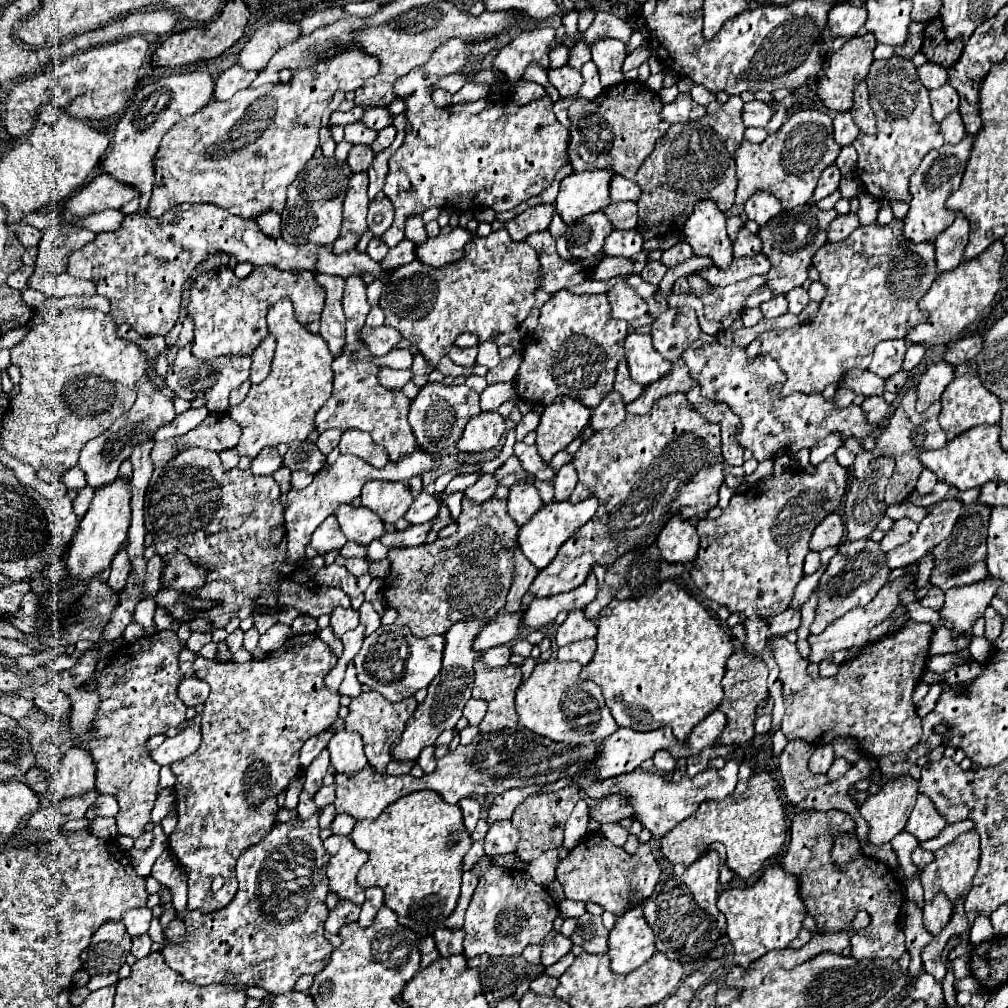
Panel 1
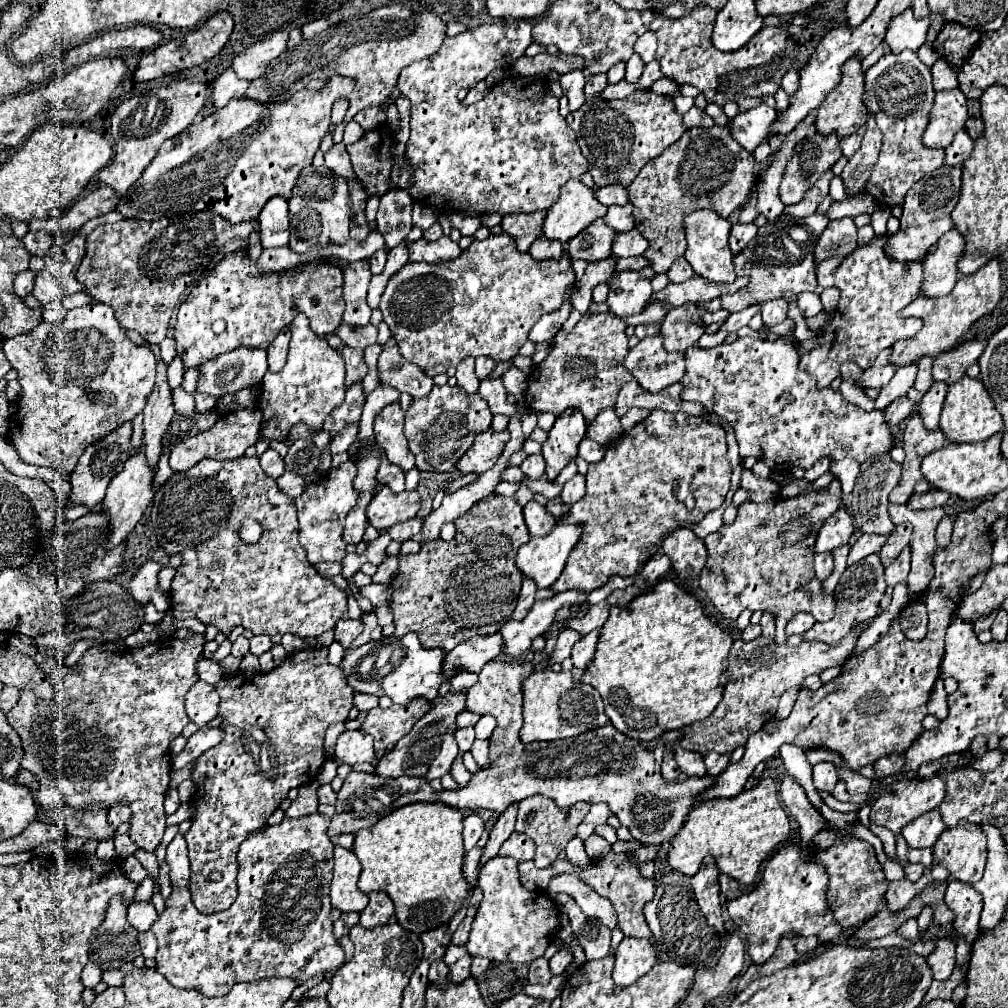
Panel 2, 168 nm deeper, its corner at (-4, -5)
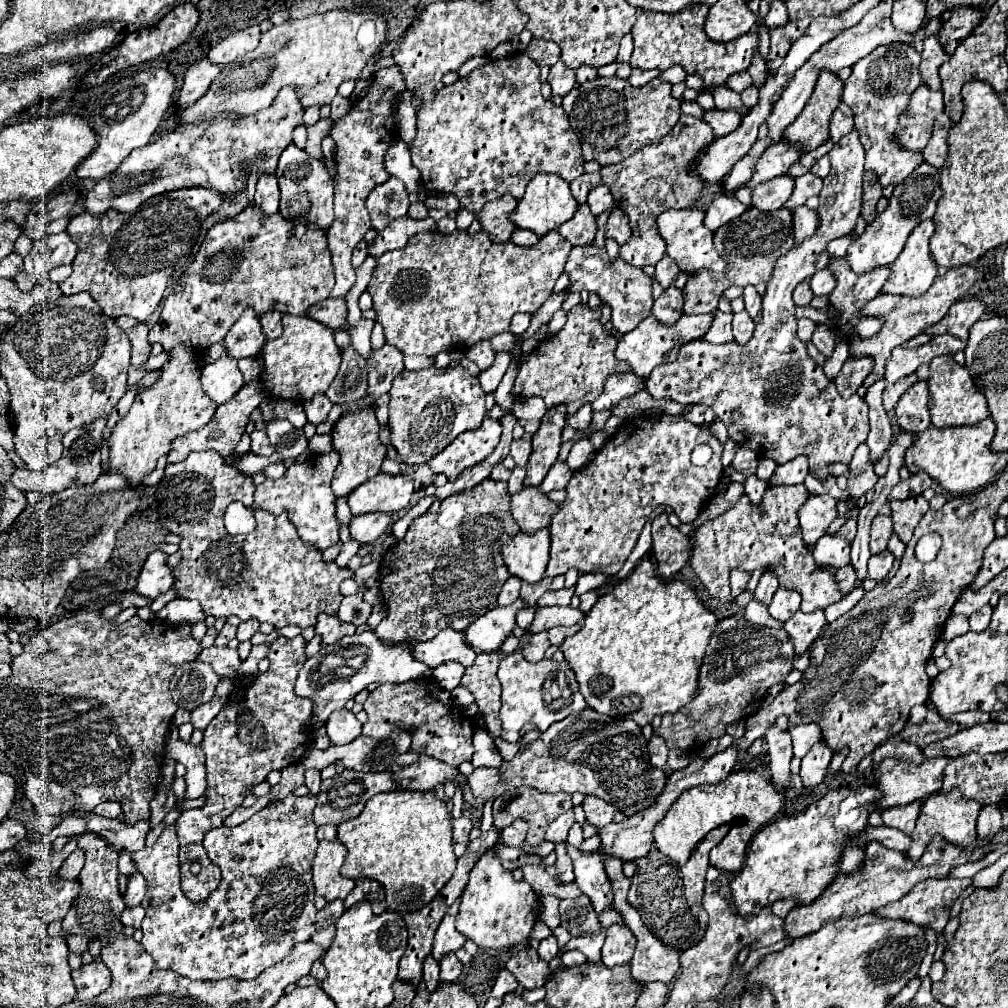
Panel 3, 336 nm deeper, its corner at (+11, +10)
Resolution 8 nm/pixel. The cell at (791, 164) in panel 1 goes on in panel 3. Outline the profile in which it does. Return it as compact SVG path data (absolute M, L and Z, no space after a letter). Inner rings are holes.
M781 140L781 142L773 144L773 146L769 146L765 150L765 154L759 158L759 162L755 166L755 172L753 172L751 180L747 182L747 186L755 188L755 186L759 186L759 184L763 184L767 180L773 180L773 178L785 174L789 170L789 166L799 156L801 156L799 148L795 144L791 144L791 142Z

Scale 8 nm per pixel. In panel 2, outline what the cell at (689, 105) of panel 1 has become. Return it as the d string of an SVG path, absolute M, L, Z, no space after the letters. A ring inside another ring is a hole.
M692 107L684 117L682 117L682 123L684 127L712 127L714 121L712 117L708 117L702 109L698 107Z

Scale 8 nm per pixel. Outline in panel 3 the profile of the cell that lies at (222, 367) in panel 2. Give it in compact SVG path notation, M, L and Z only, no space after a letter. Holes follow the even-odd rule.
M245 308L241 318L233 324L229 334L225 336L225 344L227 344L229 356L237 360L257 356L261 352L265 344L265 334L253 308Z

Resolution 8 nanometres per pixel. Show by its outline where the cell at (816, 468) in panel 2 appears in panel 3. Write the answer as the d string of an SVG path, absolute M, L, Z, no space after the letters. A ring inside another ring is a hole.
M797 456L795 460L783 464L783 466L777 466L775 474L771 476L769 484L771 486L787 486L787 484L803 484L805 476L809 474L809 468L807 468L807 458L805 456Z

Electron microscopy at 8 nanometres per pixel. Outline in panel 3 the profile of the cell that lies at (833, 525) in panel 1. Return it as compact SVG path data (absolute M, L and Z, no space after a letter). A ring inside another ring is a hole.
M829 494L809 496L799 510L799 526L803 532L803 540L807 544L813 544L827 532L829 524L835 518L837 518L837 500L833 496Z

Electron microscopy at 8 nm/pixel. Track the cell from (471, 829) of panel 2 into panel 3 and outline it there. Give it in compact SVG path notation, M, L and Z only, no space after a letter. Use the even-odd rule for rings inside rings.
M461 816L459 820L453 820L453 842L469 844L469 832L471 832L471 828L473 828L473 824L465 816Z

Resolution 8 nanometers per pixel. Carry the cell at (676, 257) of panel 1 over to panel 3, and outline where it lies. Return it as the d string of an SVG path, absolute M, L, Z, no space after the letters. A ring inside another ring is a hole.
M663 256L655 266L655 280L661 284L661 288L669 288L679 272L681 270L677 268L677 264L669 256Z

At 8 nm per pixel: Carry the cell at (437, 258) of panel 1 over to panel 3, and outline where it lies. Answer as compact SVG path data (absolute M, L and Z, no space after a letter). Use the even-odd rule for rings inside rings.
M403 216L401 220L393 220L393 224L377 232L373 244L369 244L369 254L373 258L379 258L389 250L399 250L409 242L411 236L423 230L435 230L435 220L429 216L423 220L413 220L409 216Z

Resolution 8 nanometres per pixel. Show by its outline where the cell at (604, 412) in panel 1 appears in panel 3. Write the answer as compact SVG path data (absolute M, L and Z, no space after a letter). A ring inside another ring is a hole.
M585 404L581 410L577 410L573 416L567 418L567 424L575 430L587 430L589 424L591 424L591 416L593 416L591 404Z

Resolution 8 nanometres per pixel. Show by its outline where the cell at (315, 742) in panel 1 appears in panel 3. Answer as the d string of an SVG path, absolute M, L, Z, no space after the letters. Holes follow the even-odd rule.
M373 632L353 634L341 638L337 644L321 648L313 658L309 658L297 678L295 692L301 698L313 700L313 714L317 714L323 722L331 712L343 708L353 696L365 690L371 682L409 682L417 678L427 678L427 666L413 658L409 644L393 644L385 646Z

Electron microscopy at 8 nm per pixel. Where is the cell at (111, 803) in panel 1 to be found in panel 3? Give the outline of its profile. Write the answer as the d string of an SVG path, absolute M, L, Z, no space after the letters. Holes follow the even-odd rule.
M101 802L95 810L93 810L97 816L105 816L105 818L117 818L121 814L121 806L115 804L115 802Z

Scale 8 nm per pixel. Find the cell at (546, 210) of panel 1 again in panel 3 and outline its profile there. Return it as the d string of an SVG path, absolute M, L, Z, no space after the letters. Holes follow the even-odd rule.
M505 194L489 204L477 214L477 220L481 222L481 230L489 234L493 242L507 242L515 230L515 224L509 220L509 214L515 210L517 200L511 194Z

